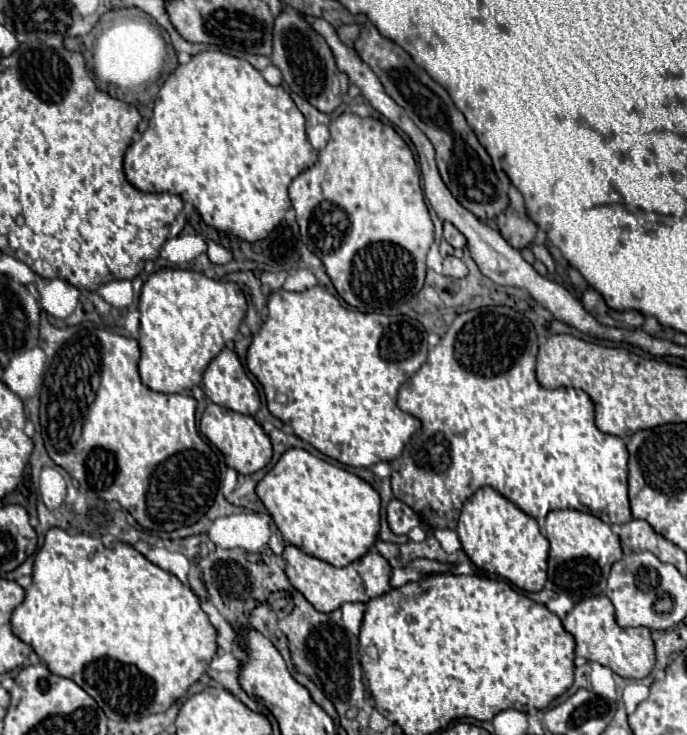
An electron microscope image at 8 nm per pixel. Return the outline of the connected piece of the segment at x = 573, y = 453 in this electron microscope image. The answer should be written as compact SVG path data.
M490 306L490 308L470 310L470 312L464 312L464 314L456 316L456 320L450 324L450 328L442 336L442 340L428 352L428 358L422 364L422 368L412 378L408 378L408 382L404 382L400 386L398 408L422 422L422 428L420 428L422 430L422 438L420 438L422 446L406 446L404 452L396 460L390 462L390 466L392 466L392 492L394 492L394 498L408 504L432 532L444 530L444 528L454 530L456 524L458 524L458 516L460 516L464 500L468 500L476 490L480 490L484 486L494 488L496 492L500 492L504 498L508 498L512 504L516 504L522 512L526 512L532 518L544 518L552 510L574 508L574 510L580 510L580 512L606 516L612 524L624 524L624 522L632 520L630 502L628 502L628 484L626 484L628 452L626 452L624 440L618 438L618 436L604 434L596 428L596 424L594 424L594 404L584 390L576 390L576 388L546 390L546 388L542 388L536 380L536 374L534 374L536 354L538 354L536 332L534 332L532 322L524 314L520 314L520 312L516 312L508 306Z

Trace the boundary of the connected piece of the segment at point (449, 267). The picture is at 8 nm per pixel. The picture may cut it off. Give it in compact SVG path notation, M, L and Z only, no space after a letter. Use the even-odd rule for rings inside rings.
M446 256L444 258L444 270L442 270L446 276L452 276L452 278L464 278L468 274L468 268L462 260L458 260L456 256Z

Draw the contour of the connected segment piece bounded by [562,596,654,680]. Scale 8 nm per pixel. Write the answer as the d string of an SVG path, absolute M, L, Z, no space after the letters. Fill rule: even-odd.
M590 596L578 602L562 620L566 632L574 636L576 656L586 658L588 662L598 662L622 678L642 680L650 674L654 666L654 644L650 630L640 628L620 628L614 620L614 606L606 596Z

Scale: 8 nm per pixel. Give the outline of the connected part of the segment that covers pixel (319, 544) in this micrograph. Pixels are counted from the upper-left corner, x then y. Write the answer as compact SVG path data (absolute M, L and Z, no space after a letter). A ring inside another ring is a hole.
M302 448L286 450L276 466L258 482L256 494L276 522L286 544L300 548L302 552L316 556L332 566L348 566L368 552L380 530L380 496L378 492L358 478L356 474L328 464Z

